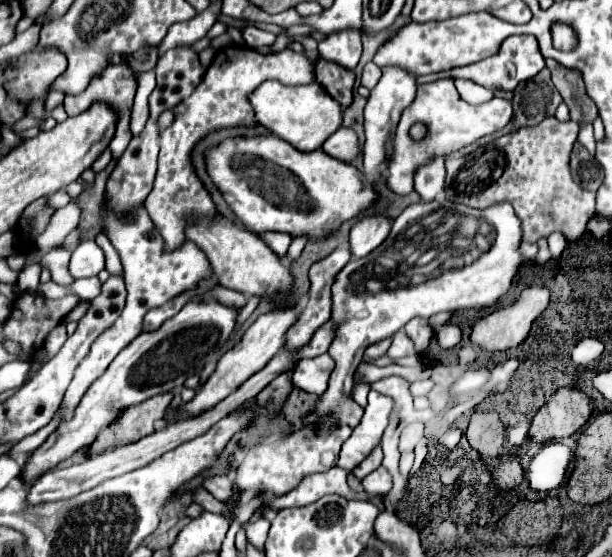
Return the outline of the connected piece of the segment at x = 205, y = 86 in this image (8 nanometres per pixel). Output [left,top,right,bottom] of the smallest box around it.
[145,43,315,251]

